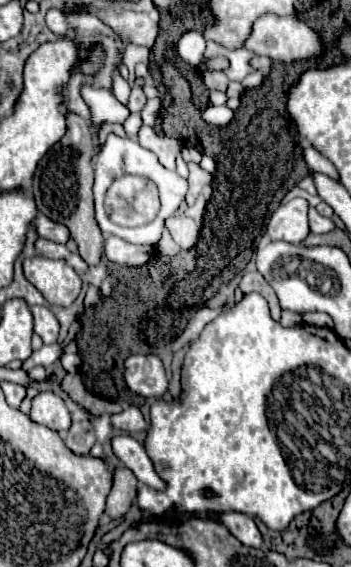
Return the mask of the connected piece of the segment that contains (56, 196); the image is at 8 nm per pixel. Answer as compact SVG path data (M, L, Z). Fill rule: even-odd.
M66 113L66 135L50 147L50 151L42 157L32 177L32 195L40 213L50 217L56 223L64 223L70 229L72 239L80 247L80 257L88 265L96 265L102 257L104 237L94 219L94 201L92 201L92 183L94 183L94 169L92 169L92 151L94 151L94 137L88 123L78 117L76 113Z

